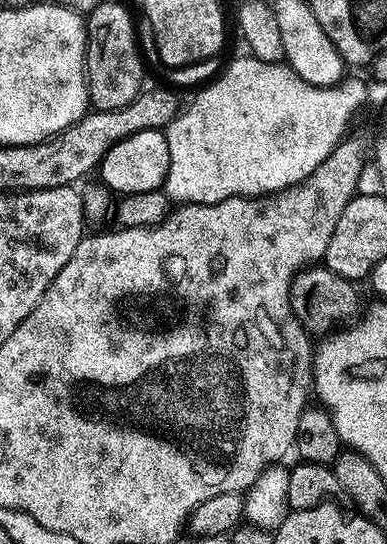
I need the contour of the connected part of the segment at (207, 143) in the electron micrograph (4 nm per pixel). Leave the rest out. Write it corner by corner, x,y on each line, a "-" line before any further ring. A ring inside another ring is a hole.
250,56
235,58
227,62
216,77
211,78
200,89
200,94
191,102
191,107
180,112
165,128
167,143
169,144
169,172
165,183
165,193
175,204
217,204
221,200
230,198
258,198
268,194
275,194
290,186
296,186
311,174
307,171
307,82
283,62
262,62

